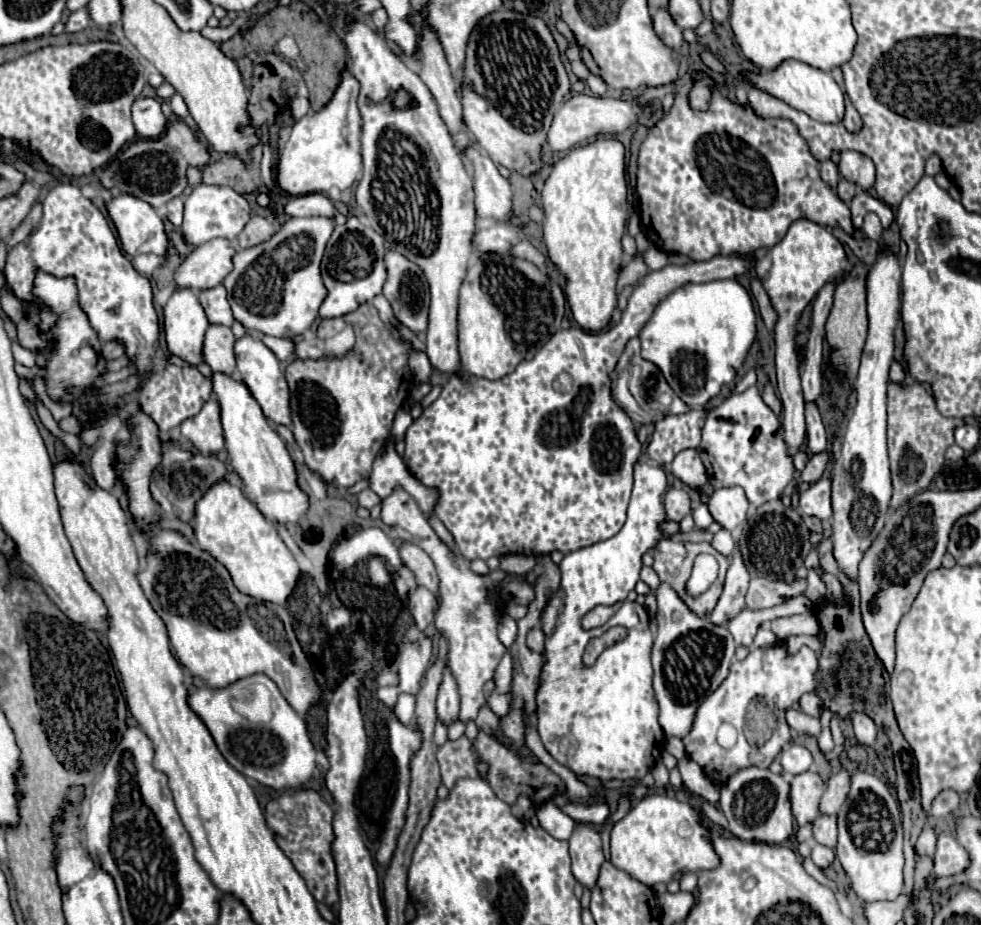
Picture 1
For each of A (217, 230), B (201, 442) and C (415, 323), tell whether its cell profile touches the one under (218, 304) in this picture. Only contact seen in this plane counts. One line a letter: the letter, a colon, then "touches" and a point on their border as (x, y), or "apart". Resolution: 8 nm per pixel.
A: apart
B: apart
C: apart

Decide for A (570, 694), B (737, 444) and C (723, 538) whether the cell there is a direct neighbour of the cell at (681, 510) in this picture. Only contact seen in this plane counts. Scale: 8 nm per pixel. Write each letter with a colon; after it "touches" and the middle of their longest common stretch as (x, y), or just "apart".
A: touches (662, 503)
B: apart
C: apart

